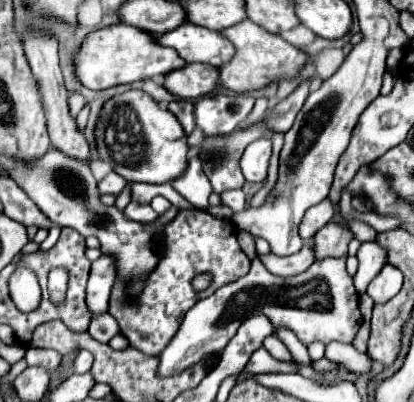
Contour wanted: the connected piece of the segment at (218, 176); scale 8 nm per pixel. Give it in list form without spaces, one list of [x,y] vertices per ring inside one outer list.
[[[264,121],[248,129],[236,129],[228,137],[210,137],[200,147],[200,157],[204,161],[204,173],[212,183],[214,193],[224,193],[230,189],[242,189],[246,179],[240,171],[240,157],[248,143],[266,135]]]

